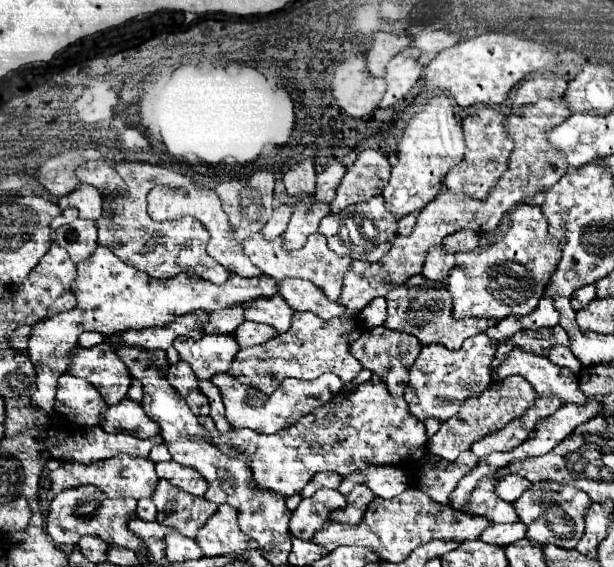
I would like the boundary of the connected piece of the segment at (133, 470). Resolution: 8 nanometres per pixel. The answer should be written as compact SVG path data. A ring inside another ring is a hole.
M119 455L115 459L105 459L95 465L59 465L59 469L51 471L51 487L55 493L61 493L65 489L73 489L77 485L95 485L107 497L133 497L133 499L143 499L151 497L155 487L159 483L159 477L153 471L153 461L151 459L141 459L141 457L131 457L131 455Z

